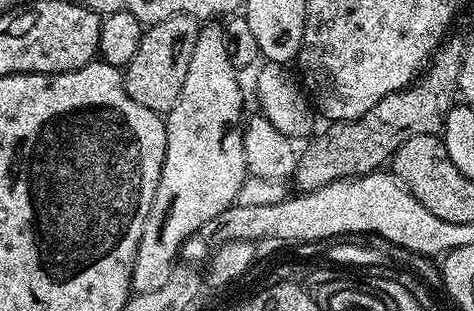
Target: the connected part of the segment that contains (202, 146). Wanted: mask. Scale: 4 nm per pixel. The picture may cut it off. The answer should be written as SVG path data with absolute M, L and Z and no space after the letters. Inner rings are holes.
M205 22L197 29L195 51L191 54L191 66L187 66L187 78L183 78L183 90L179 94L179 102L164 117L167 146L161 167L159 186L155 190L155 198L151 202L151 210L147 214L147 222L143 222L143 238L139 238L139 250L135 250L133 263L134 293L159 290L163 282L167 282L169 273L175 267L181 247L190 237L196 237L204 224L212 225L223 210L232 208L241 187L247 181L245 155L243 154L243 115L241 107L245 104L245 96L241 93L239 70L227 58L227 42L224 31L216 28L216 23Z

